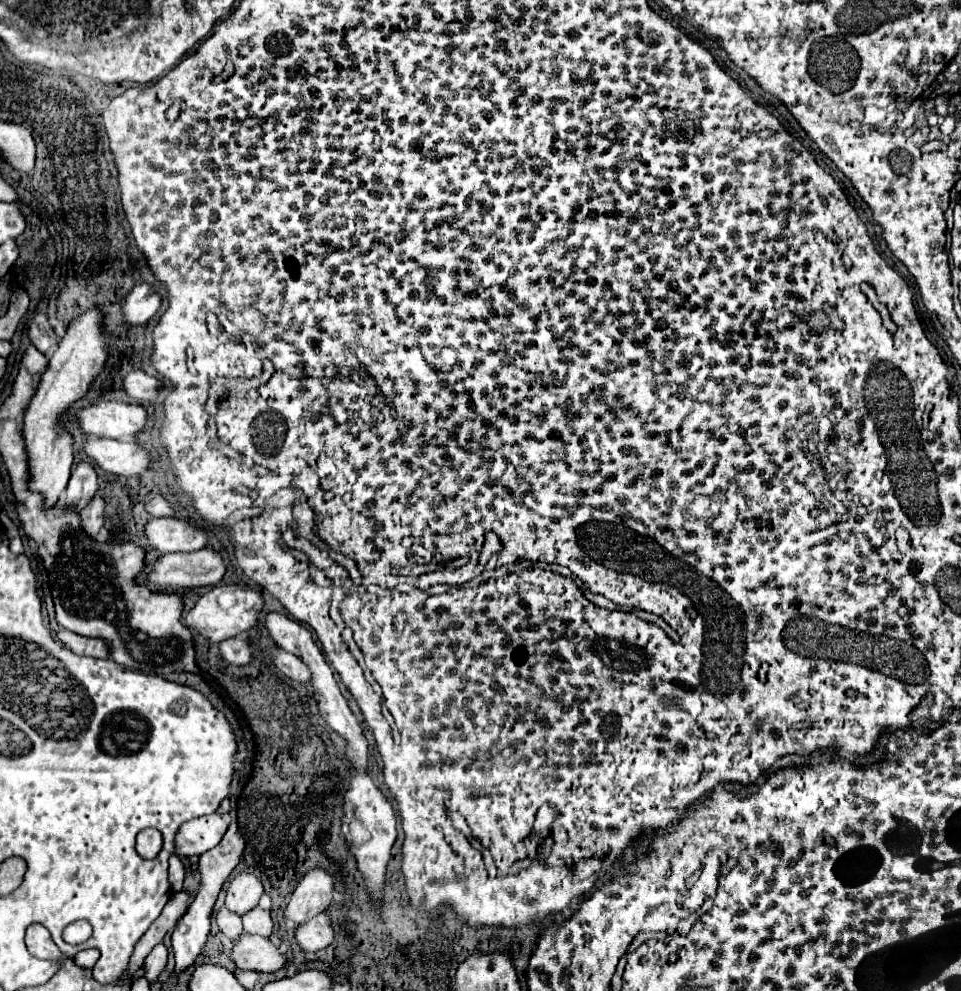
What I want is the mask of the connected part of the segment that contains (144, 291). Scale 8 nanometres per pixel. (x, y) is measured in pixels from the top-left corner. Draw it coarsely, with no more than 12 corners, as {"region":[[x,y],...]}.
{"region":[[140,282],[122,302],[128,324],[146,324],[162,294]]}

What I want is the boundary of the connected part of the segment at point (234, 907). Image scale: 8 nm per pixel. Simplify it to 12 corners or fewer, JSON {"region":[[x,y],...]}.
{"region":[[242,872],[228,886],[226,908],[238,916],[264,894],[254,874]]}

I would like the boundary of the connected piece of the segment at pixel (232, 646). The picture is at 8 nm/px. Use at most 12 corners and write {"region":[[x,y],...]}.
{"region":[[244,638],[220,642],[228,664],[248,664],[254,658],[252,644]]}

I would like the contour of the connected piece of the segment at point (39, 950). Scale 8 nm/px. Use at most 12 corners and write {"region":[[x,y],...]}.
{"region":[[40,924],[26,930],[32,956],[58,960],[62,956],[50,932]]}

